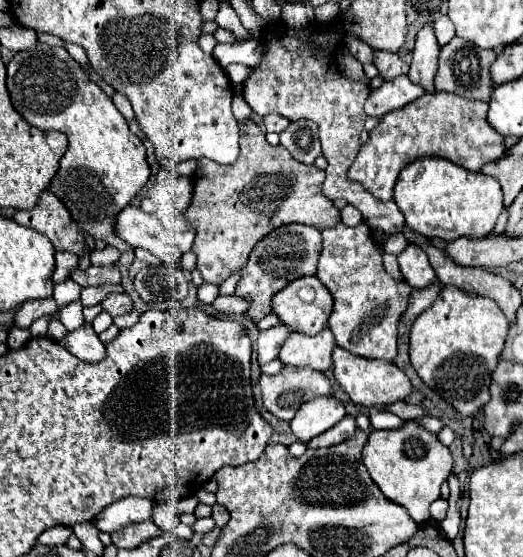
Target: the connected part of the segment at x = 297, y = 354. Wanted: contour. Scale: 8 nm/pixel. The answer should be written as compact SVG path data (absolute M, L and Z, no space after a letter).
M329 328L321 330L315 336L305 336L291 332L285 344L281 346L279 360L283 366L291 368L313 368L325 372L331 368L331 352L335 348L335 338Z

